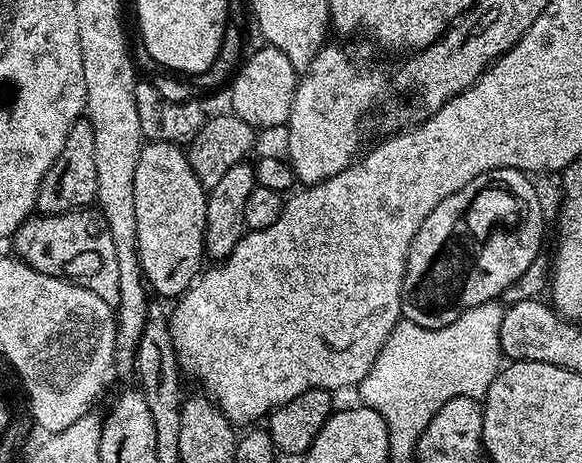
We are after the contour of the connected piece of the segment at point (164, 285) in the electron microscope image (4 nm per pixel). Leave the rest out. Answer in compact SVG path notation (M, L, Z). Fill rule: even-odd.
M144 142L137 157L137 173L133 177L133 205L137 209L137 249L146 286L165 298L174 300L191 288L205 263L205 209L207 191L187 160L187 152L177 143Z

